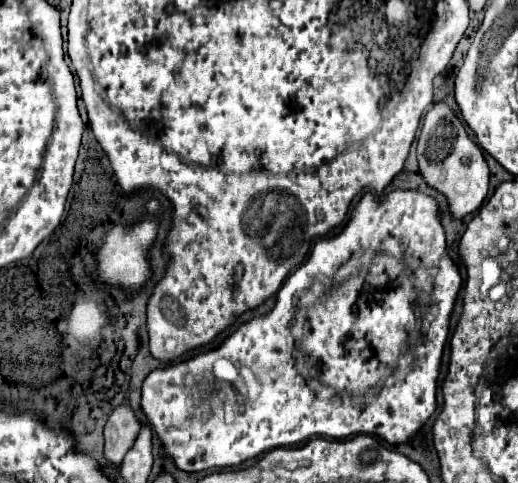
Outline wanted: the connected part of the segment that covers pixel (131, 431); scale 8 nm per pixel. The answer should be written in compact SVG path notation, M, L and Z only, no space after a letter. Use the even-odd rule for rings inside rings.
M124 400L108 418L104 428L104 456L108 462L120 466L124 454L130 450L132 442L140 432L140 420L134 414L128 400Z

